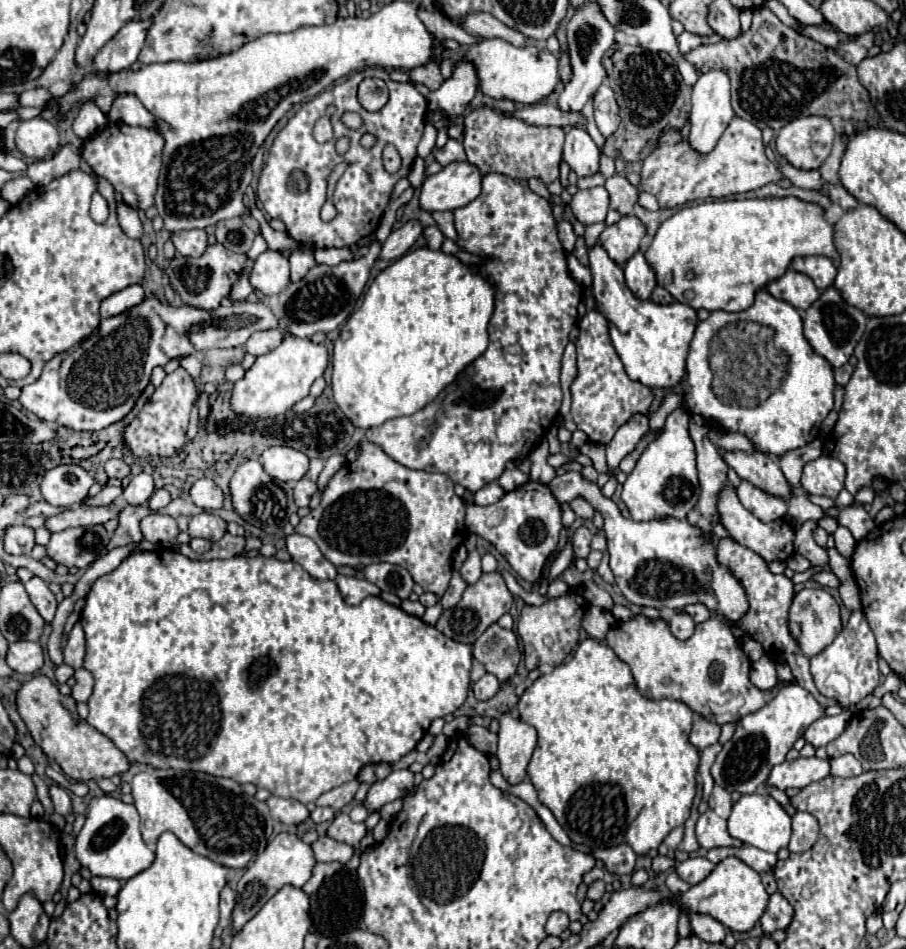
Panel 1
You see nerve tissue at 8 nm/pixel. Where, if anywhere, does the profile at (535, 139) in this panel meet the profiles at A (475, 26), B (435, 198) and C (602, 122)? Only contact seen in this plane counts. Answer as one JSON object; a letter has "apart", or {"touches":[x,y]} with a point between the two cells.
{"A":"apart","B":{"touches":[476,166]},"C":"apart"}

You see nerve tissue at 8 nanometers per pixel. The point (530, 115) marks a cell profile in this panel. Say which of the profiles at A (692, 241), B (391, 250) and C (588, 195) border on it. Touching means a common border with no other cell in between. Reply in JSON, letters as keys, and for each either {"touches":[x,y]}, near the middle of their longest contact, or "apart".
{"A":"apart","B":"apart","C":"apart"}

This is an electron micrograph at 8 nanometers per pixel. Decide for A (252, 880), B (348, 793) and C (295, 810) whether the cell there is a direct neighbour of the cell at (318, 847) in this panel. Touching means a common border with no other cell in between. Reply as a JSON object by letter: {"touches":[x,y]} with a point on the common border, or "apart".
{"A":{"touches":[312,852]},"B":"apart","C":"apart"}

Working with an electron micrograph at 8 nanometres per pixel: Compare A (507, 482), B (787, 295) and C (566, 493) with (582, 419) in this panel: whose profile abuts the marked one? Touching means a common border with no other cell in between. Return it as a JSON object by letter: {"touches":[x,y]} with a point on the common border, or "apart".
{"A":"apart","B":"apart","C":"apart"}

